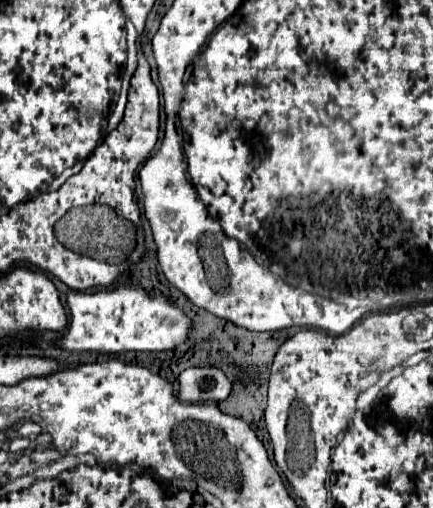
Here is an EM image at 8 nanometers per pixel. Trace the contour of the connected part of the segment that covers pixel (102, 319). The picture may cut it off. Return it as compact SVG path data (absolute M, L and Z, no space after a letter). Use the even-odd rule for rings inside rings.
M132 285L98 293L68 293L68 307L70 325L58 341L58 345L68 351L168 351L186 341L190 333L190 319L180 309L162 297L150 299L146 291Z

